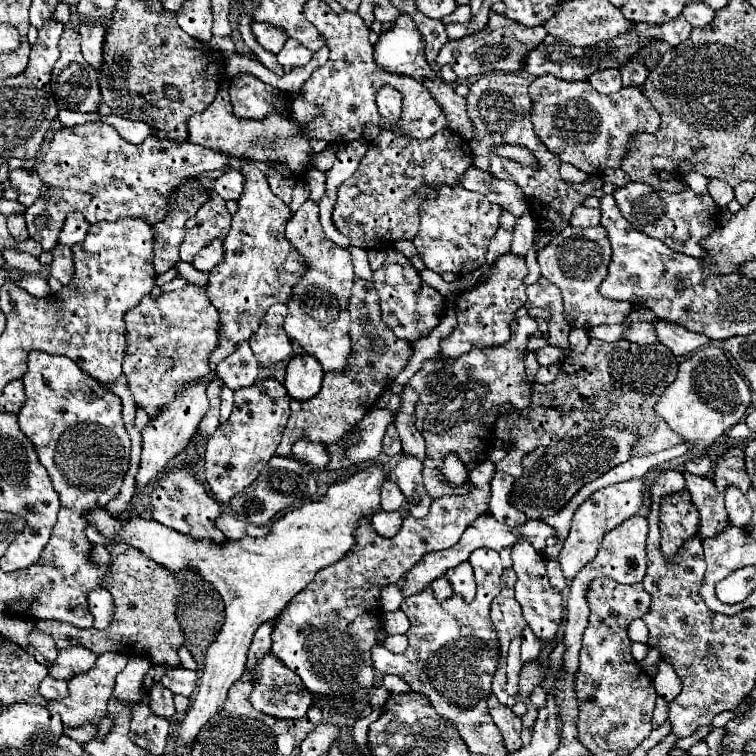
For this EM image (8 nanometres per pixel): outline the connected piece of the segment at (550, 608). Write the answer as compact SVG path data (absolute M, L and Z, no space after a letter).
M527 540L517 542L513 546L513 570L517 574L515 598L523 608L523 616L527 618L529 628L541 638L541 642L545 646L557 634L557 628L559 628L559 622L563 616L563 598L549 584L549 578L545 572L545 558L541 554L537 554Z

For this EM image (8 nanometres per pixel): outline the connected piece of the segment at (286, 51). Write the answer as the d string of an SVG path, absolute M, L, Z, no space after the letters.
M287 40L285 46L281 48L281 52L277 54L277 60L285 68L295 68L295 66L305 66L311 60L311 56L313 56L313 52L307 50L303 44Z

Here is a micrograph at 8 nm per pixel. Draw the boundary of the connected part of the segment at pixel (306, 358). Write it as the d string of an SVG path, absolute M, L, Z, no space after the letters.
M299 354L287 366L287 394L297 402L311 400L321 388L321 378L323 370L319 370L319 362L315 362L315 358L311 358L309 354Z

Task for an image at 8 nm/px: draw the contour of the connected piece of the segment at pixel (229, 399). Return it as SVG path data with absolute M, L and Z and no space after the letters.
M223 384L223 390L221 390L221 422L225 422L231 414L231 408L233 408L233 390Z

